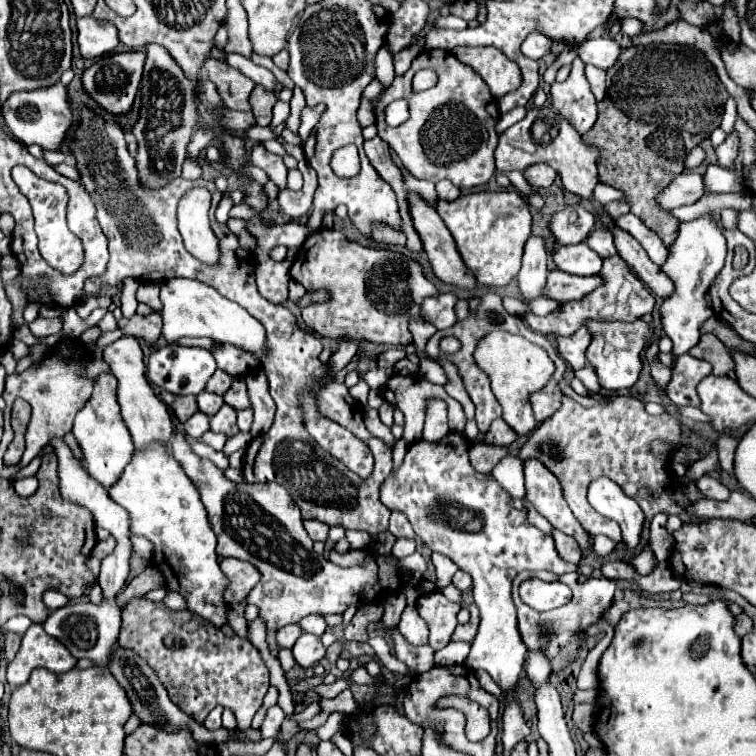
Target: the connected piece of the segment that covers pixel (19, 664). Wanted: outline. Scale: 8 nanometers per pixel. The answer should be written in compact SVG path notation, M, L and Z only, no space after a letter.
M30 625L30 629L22 637L20 651L8 663L6 681L12 687L18 687L28 681L30 673L36 667L44 667L52 673L66 673L74 665L76 659L60 641L54 641L54 637L50 637L42 629L42 625Z

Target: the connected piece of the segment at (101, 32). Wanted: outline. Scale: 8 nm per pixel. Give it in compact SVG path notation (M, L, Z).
M90 15L82 17L78 19L78 45L84 59L94 59L104 53L112 53L120 45L118 31L106 21L98 21Z

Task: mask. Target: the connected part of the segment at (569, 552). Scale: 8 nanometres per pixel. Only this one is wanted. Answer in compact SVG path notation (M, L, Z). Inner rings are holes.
M554 529L552 537L554 537L554 541L556 541L558 555L560 555L564 561L568 561L568 563L576 563L576 565L578 565L580 559L582 559L582 551L580 551L576 539L564 535L564 533L558 531L558 529Z

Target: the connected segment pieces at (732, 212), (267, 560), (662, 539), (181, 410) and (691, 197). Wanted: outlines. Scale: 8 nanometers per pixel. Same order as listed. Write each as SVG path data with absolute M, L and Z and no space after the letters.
M724 209L722 211L722 227L728 231L738 229L738 211L736 209Z
M174 435L172 439L172 453L176 461L182 465L186 475L192 479L192 483L198 487L200 499L208 511L208 521L214 525L214 533L218 537L218 547L216 553L222 557L236 557L242 561L250 561L258 571L260 571L260 583L248 593L246 603L252 603L258 607L258 617L264 619L268 631L278 631L284 625L298 623L302 617L316 613L316 615L334 615L334 613L344 613L350 605L362 607L366 603L374 601L386 601L392 593L404 587L406 583L406 571L396 565L394 555L374 555L368 553L364 559L364 565L356 567L338 567L330 563L324 555L316 555L312 551L312 539L302 527L302 517L300 509L290 497L286 489L278 483L264 483L264 485L250 485L246 481L242 483L232 483L224 477L222 469L218 469L210 459L202 459L192 453L188 441L184 435Z
M656 513L652 523L650 523L650 547L656 555L656 559L660 561L660 557L664 557L668 561L670 557L670 549L672 549L672 535L666 531L666 521L668 521L668 513Z
M162 391L160 397L162 397L162 401L174 411L174 415L178 417L180 423L188 421L188 417L198 411L196 397L174 397L172 393L166 393L166 391Z
M682 173L678 175L666 189L658 193L658 205L666 211L680 207L680 205L692 205L702 195L702 179L698 173Z

